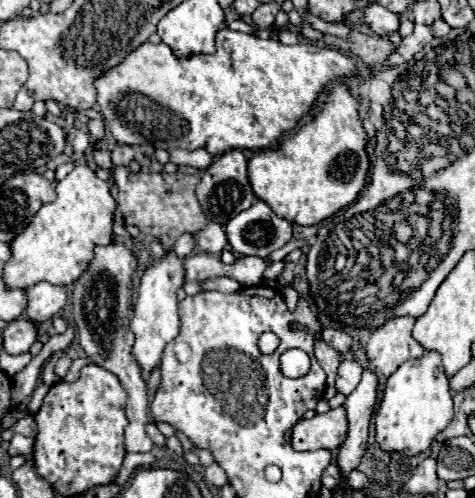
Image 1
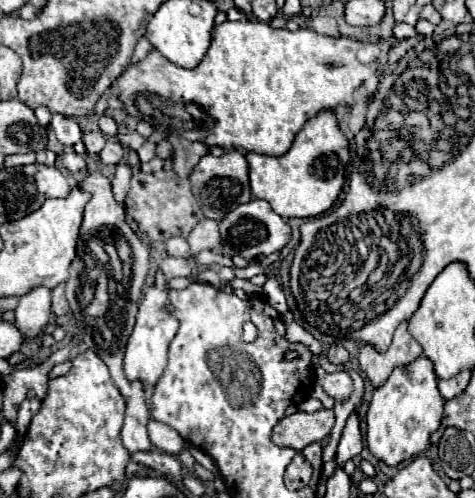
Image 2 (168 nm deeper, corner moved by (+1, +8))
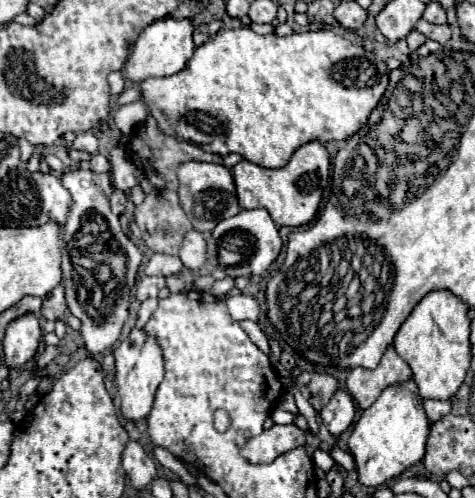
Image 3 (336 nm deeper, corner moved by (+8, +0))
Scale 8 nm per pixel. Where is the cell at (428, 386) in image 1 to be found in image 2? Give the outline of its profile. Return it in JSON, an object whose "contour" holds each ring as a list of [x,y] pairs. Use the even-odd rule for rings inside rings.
{"contour":[[[421,356],[409,366],[395,368],[387,382],[373,392],[367,410],[367,448],[387,466],[397,466],[423,452],[429,436],[441,426],[443,398],[437,390],[437,376],[429,358]]]}

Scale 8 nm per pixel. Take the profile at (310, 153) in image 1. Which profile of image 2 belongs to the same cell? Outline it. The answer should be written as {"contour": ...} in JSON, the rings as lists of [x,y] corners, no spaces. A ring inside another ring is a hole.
{"contour":[[[321,112],[311,118],[297,134],[291,150],[283,156],[265,156],[247,152],[249,180],[253,198],[267,200],[283,218],[311,218],[333,206],[343,190],[345,172],[349,166],[349,142],[339,130],[333,112]]]}

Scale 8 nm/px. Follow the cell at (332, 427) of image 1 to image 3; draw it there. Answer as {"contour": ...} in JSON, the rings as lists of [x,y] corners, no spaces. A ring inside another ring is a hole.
{"contour":[[[296,424],[272,426],[270,430],[264,430],[260,436],[250,438],[242,448],[242,456],[252,464],[268,464],[276,460],[280,454],[304,444],[306,432],[300,430]]]}

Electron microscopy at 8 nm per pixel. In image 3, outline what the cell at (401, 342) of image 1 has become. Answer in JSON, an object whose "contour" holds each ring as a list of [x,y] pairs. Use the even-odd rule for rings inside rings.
{"contour":[[[390,346],[378,368],[368,370],[368,368],[352,368],[348,370],[348,392],[352,394],[352,398],[360,404],[360,408],[368,408],[386,386],[390,384],[398,384],[412,378],[412,370],[410,366],[398,356],[398,352],[394,350],[394,346]]]}

